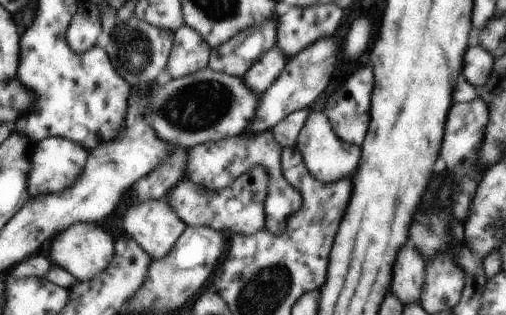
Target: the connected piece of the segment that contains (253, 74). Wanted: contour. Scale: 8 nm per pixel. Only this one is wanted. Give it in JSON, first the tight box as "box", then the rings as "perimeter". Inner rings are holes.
{"box":[242,47,285,96],"perimeter":[[[273,47],[247,70],[242,80],[254,94],[260,96],[281,75],[283,69],[285,69],[285,57],[281,57],[279,49]]]}

